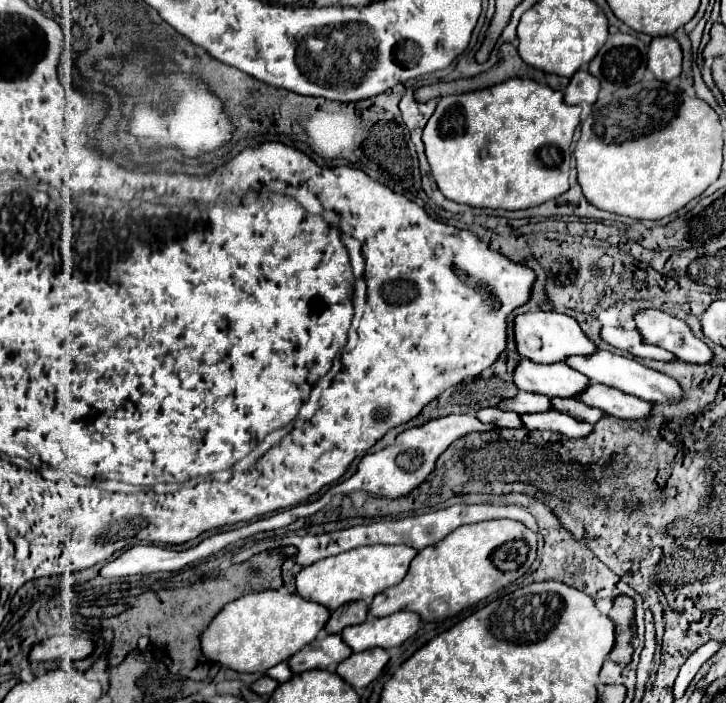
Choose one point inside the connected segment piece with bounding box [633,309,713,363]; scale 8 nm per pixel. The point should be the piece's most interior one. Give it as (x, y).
(659, 328)

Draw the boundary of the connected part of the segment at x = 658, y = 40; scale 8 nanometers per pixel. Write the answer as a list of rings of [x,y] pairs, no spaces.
[[[655,37],[649,45],[647,67],[659,79],[669,83],[681,73],[681,47],[673,37]]]

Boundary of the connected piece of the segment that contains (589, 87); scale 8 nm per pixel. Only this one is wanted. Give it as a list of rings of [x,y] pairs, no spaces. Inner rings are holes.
[[[577,71],[563,95],[563,101],[569,105],[579,105],[579,103],[589,103],[593,105],[597,101],[597,93],[599,93],[599,81],[597,77],[593,77],[589,71]]]

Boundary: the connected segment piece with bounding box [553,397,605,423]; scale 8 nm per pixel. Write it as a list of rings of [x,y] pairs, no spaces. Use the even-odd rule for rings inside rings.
[[[553,397],[553,409],[555,411],[561,411],[561,413],[567,413],[579,421],[587,421],[587,423],[597,423],[605,413],[599,411],[599,409],[593,409],[589,405],[585,405],[583,401],[579,399],[561,399],[561,397]]]

